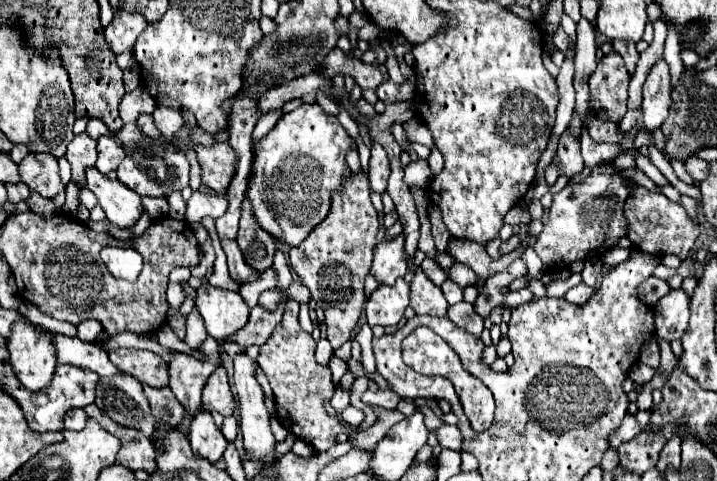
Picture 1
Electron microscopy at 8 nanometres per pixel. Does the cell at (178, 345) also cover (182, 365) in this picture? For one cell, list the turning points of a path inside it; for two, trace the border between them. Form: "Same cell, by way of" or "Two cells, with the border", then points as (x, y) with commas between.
Two cells, with the border (173, 352), (187, 354), (188, 356), (193, 356), (193, 358), (196, 358), (197, 360), (199, 360), (199, 362), (205, 362), (205, 356), (199, 350)

